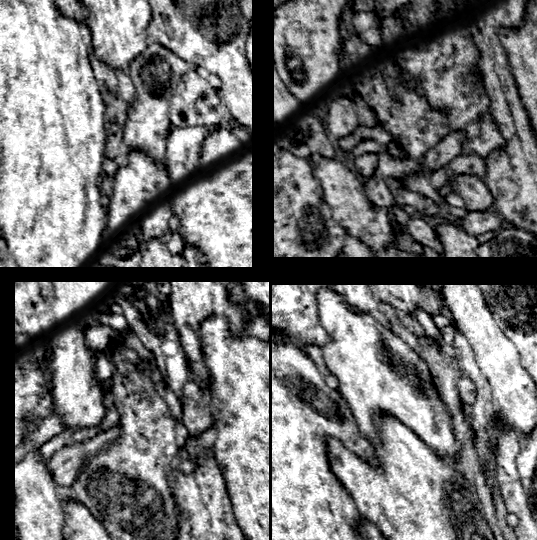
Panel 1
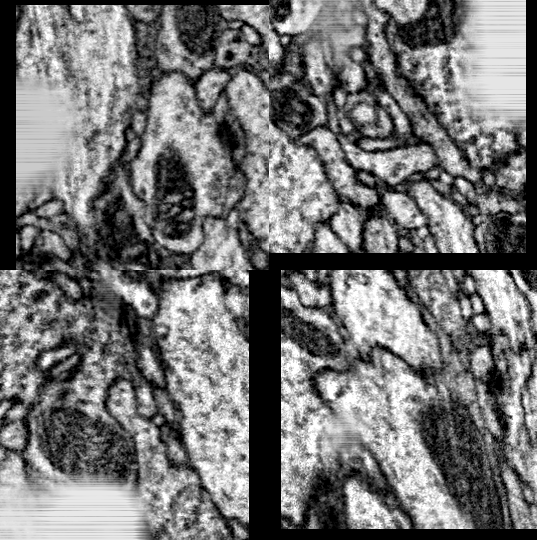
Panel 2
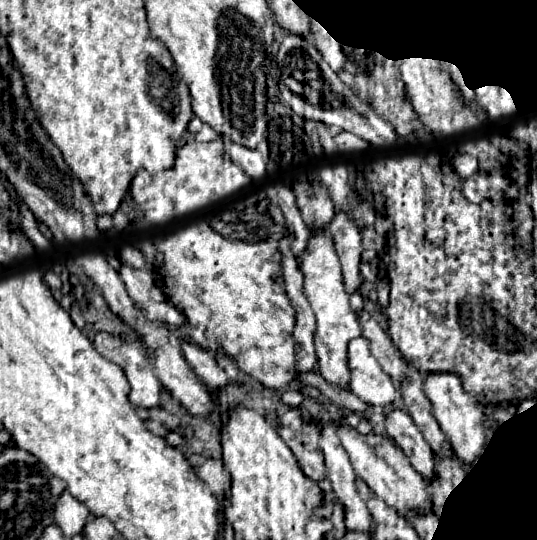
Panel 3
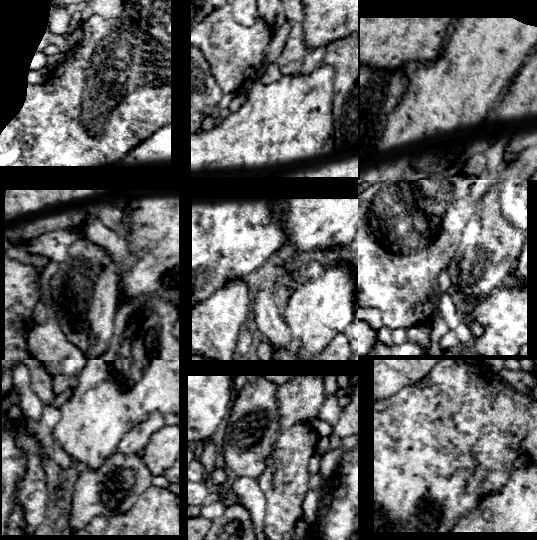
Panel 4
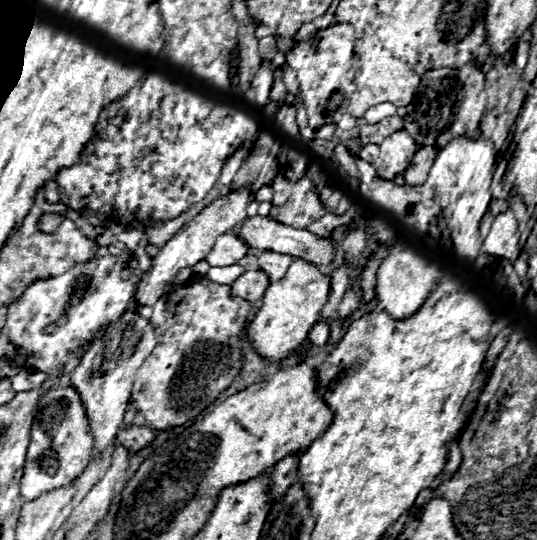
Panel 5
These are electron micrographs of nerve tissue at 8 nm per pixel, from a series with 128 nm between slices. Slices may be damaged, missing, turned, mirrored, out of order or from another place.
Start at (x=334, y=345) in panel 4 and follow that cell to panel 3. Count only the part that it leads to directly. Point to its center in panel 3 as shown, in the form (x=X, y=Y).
(x=248, y=160)

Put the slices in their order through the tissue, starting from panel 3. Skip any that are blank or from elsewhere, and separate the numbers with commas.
3, 1, 2, 5, 4

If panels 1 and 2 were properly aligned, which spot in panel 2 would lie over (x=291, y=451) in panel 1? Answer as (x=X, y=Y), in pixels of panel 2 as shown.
(x=308, y=401)

